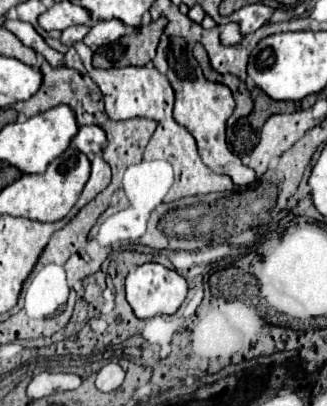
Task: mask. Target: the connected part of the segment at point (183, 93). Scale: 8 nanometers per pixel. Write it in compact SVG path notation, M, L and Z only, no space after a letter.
M163 35L157 45L157 55L153 59L153 65L159 73L165 73L165 77L169 79L169 83L175 91L173 117L179 125L185 125L189 129L189 133L195 137L203 163L215 173L229 175L237 187L251 185L257 179L255 171L249 169L247 165L243 165L241 159L231 151L225 141L225 123L235 109L235 101L233 101L229 87L221 85L221 83L211 83L203 77L201 67L193 59L193 55L187 47L187 41L183 37Z

